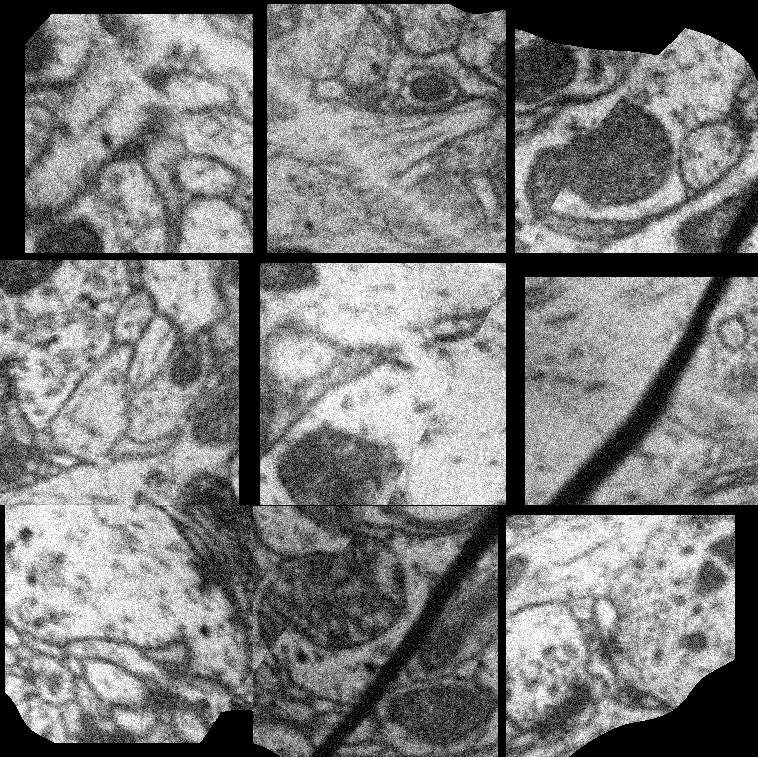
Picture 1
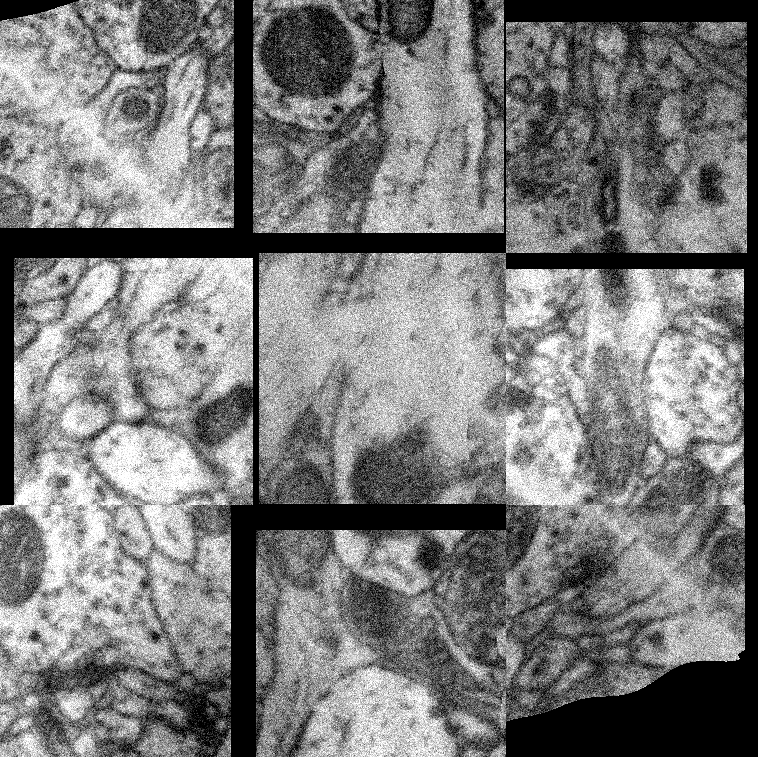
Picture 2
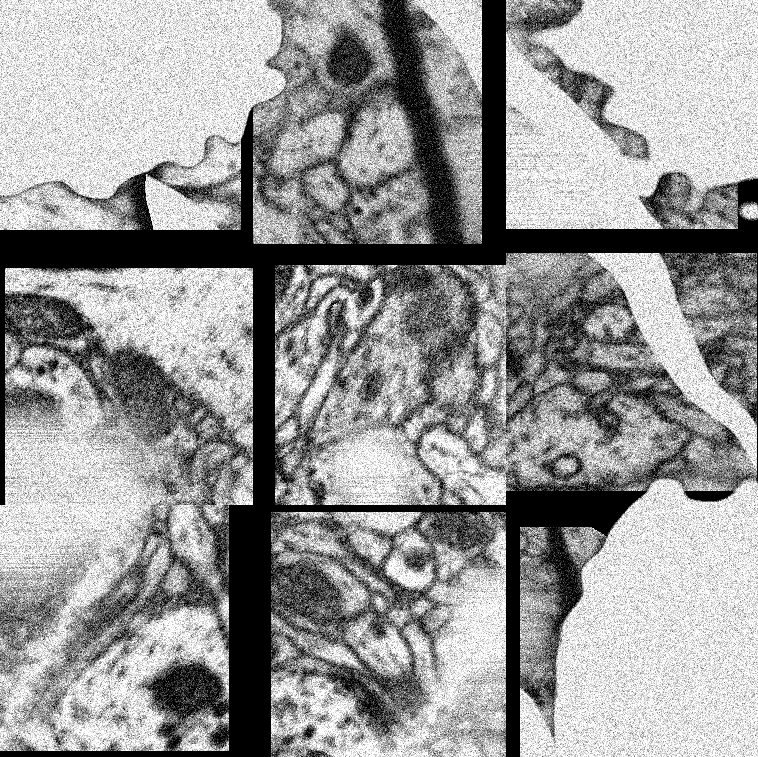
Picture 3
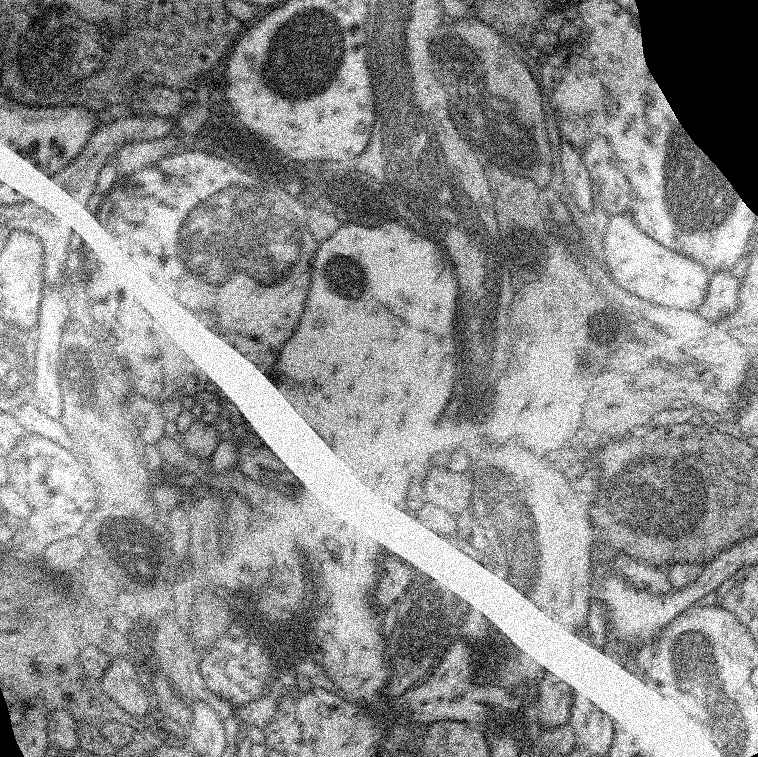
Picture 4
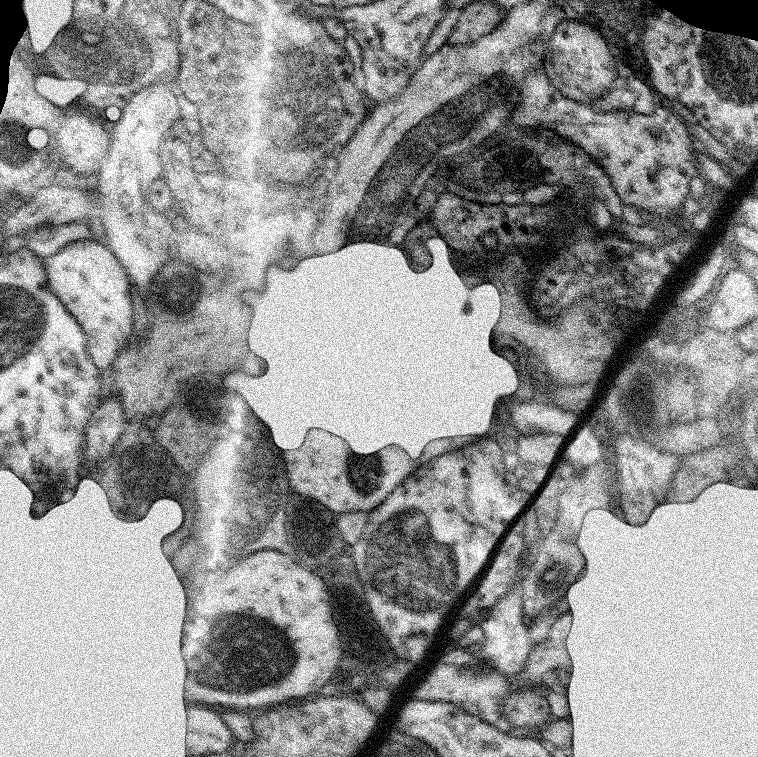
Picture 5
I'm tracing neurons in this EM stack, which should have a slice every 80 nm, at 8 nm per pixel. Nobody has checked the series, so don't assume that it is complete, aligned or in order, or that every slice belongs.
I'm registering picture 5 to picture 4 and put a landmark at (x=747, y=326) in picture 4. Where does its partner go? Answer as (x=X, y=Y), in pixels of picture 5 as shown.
(x=75, y=195)

